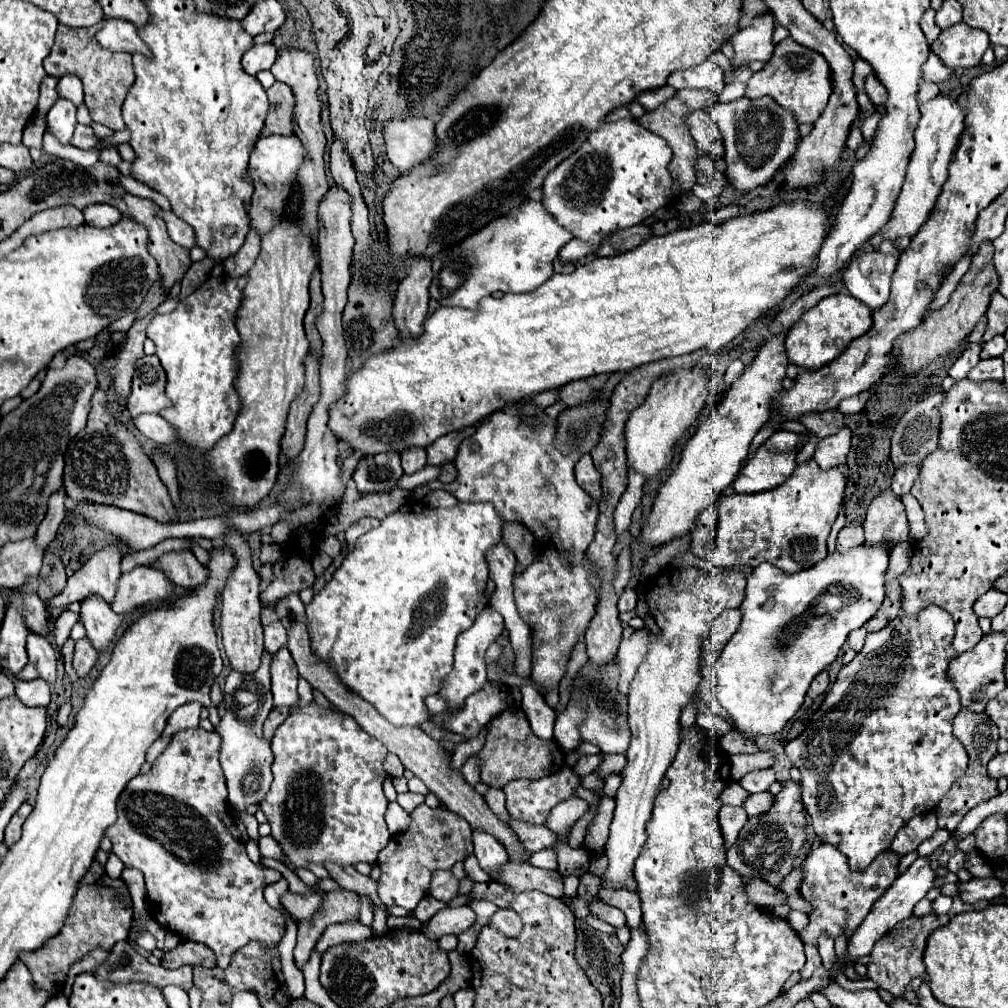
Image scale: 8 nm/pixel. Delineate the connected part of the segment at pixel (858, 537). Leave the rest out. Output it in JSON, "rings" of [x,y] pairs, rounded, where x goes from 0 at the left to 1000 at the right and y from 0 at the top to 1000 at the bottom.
{"rings":[[[840,520],[838,524],[834,524],[832,532],[830,532],[830,548],[840,548],[842,544],[846,544],[848,540],[854,540],[856,534],[856,522],[852,520]]]}

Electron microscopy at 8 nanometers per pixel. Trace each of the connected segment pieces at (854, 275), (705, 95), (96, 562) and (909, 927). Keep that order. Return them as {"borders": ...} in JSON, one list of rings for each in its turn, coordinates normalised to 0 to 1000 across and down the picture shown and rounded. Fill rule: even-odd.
{"borders":[[[[870,248],[848,254],[836,270],[840,290],[864,308],[874,306],[882,298],[882,282],[888,262],[890,256],[886,256],[886,252],[876,252]]],[[[674,89],[666,99],[662,99],[660,103],[656,103],[654,107],[650,107],[646,111],[640,111],[634,117],[638,127],[642,127],[644,131],[656,135],[664,143],[664,147],[668,149],[668,159],[666,159],[664,169],[666,169],[668,177],[674,181],[676,190],[684,190],[689,185],[689,181],[691,181],[689,179],[689,161],[693,157],[693,149],[689,145],[689,139],[688,139],[688,135],[684,131],[684,125],[682,125],[680,117],[688,109],[699,109],[699,105],[705,103],[705,101],[707,101],[707,95],[705,95],[703,89]]],[[[104,544],[90,552],[70,573],[64,583],[47,595],[47,609],[53,603],[66,603],[70,597],[80,597],[88,589],[98,589],[106,597],[114,591],[114,581],[120,571],[120,552],[114,544]]],[[[920,907],[920,909],[904,909],[884,921],[876,933],[868,937],[864,942],[864,956],[860,958],[860,970],[870,974],[876,982],[884,984],[886,988],[894,988],[898,978],[904,974],[908,968],[918,968],[918,956],[916,956],[916,942],[920,937],[920,931],[926,923],[930,923],[934,917],[930,913],[930,907]]]]}

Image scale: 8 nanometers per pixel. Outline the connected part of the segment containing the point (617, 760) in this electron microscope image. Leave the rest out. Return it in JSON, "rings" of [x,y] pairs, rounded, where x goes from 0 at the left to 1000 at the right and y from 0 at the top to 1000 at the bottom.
{"rings":[[[602,748],[600,754],[596,756],[596,760],[592,762],[592,766],[602,772],[606,766],[614,766],[618,764],[622,758],[622,748]]]}

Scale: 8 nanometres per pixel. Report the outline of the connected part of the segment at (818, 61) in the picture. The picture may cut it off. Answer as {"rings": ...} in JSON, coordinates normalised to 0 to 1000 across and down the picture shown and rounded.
{"rings":[[[779,38],[769,46],[767,58],[761,62],[761,65],[755,71],[749,71],[741,81],[741,97],[755,97],[757,93],[765,95],[777,107],[787,109],[793,123],[807,123],[818,109],[824,93],[822,65],[814,54],[791,44],[787,38]]]}

